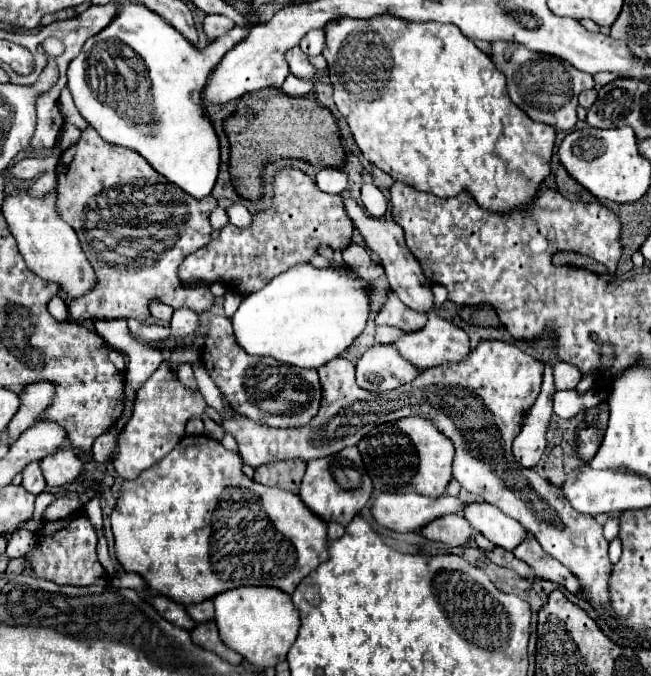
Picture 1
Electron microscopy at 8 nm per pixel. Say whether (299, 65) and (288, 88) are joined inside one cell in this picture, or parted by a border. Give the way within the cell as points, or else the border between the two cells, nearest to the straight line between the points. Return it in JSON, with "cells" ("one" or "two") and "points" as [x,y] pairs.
{"cells":"two","points":[[289,72],[292,72],[294,75],[296,75],[296,77],[299,77],[300,79],[311,79],[311,82],[314,83]]}

